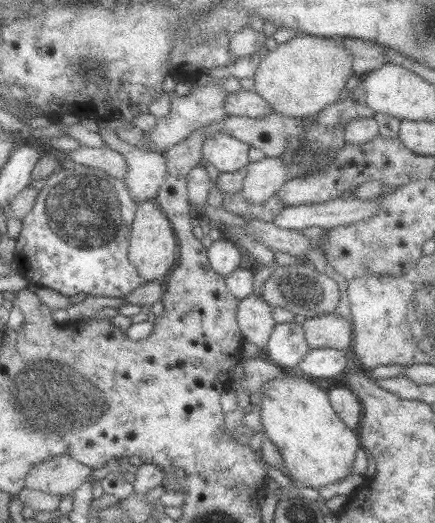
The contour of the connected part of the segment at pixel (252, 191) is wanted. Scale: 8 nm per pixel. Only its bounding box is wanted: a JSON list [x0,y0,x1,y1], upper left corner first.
[242,156,292,204]

